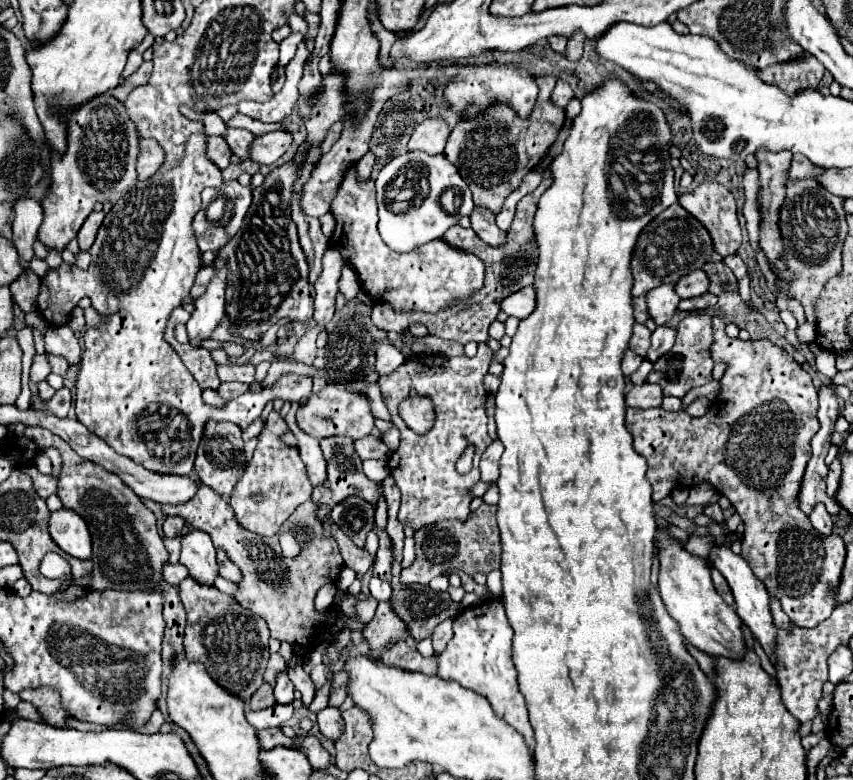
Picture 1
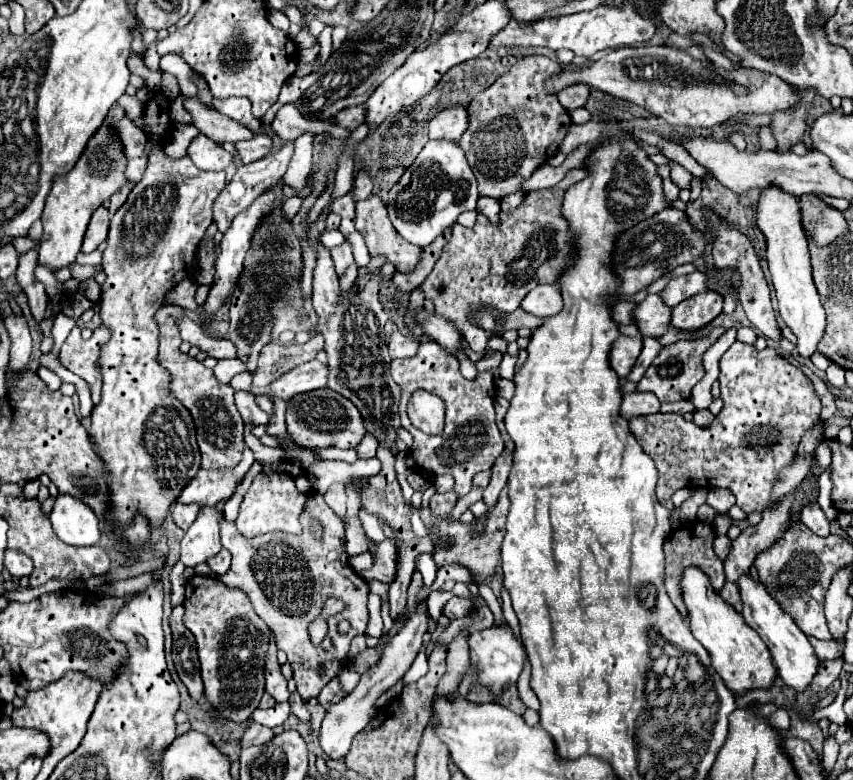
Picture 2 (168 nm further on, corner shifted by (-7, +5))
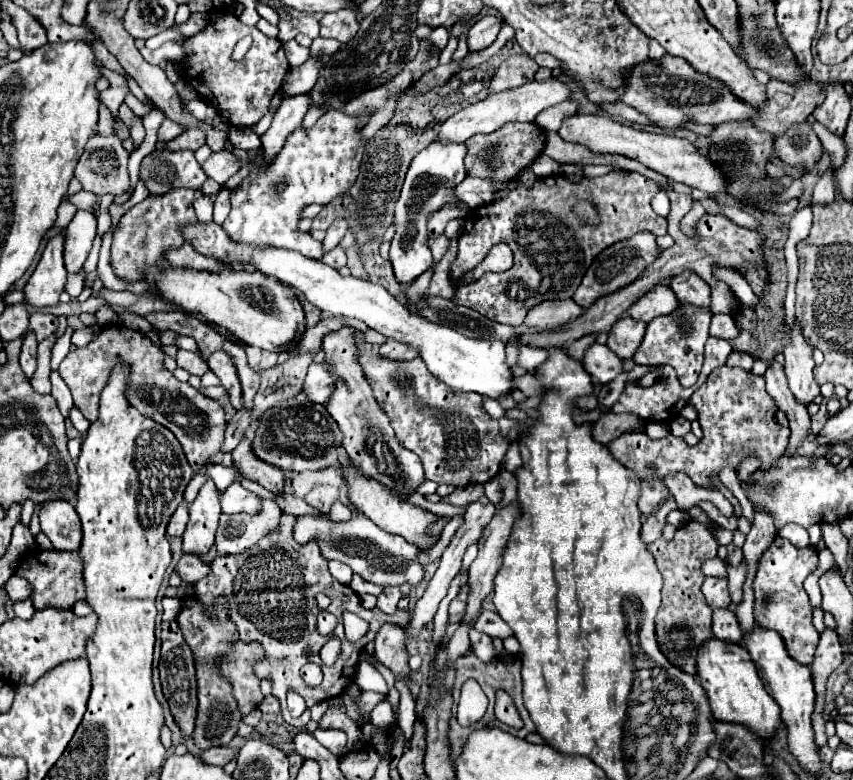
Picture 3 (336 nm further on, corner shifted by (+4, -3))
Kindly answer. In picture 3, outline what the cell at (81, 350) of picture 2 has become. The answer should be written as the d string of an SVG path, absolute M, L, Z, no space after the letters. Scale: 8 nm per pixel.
M122 323L108 325L86 347L70 351L64 357L64 361L60 363L60 375L62 375L64 383L68 385L72 397L74 397L74 403L80 407L82 415L88 421L94 421L98 417L100 391L102 391L102 385L106 385L110 367L114 367L118 357L126 359L126 363L130 363L130 367L132 367L130 385L126 389L130 403L138 411L142 411L142 415L162 423L178 437L182 449L186 453L186 459L194 471L200 471L202 467L206 467L210 463L212 455L222 449L224 431L226 431L226 413L216 399L202 395L190 383L178 381L164 367L162 347L158 343L154 343L142 331L122 327Z

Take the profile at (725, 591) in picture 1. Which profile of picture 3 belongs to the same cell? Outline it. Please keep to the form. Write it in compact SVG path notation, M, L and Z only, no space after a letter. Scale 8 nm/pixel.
M716 609L712 617L712 633L714 637L730 643L740 643L742 641L742 631L740 623L734 611L730 609Z

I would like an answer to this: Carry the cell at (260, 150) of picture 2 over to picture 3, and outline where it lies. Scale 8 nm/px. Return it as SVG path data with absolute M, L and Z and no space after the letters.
M218 151L218 153L212 153L206 159L202 169L216 183L224 185L232 175L236 175L240 171L240 159L234 153L230 153L230 151Z

